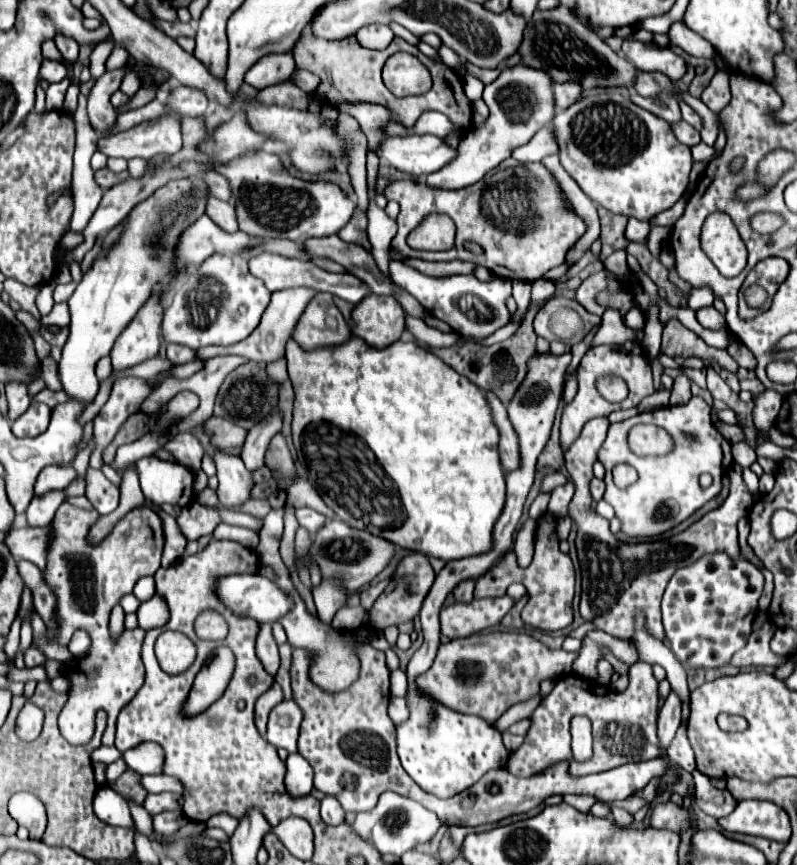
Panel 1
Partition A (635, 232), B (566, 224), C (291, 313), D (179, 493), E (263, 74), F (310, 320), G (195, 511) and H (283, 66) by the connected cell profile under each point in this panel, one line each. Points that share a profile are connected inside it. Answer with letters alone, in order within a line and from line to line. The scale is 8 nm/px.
A
B
C
D
E H
F
G

